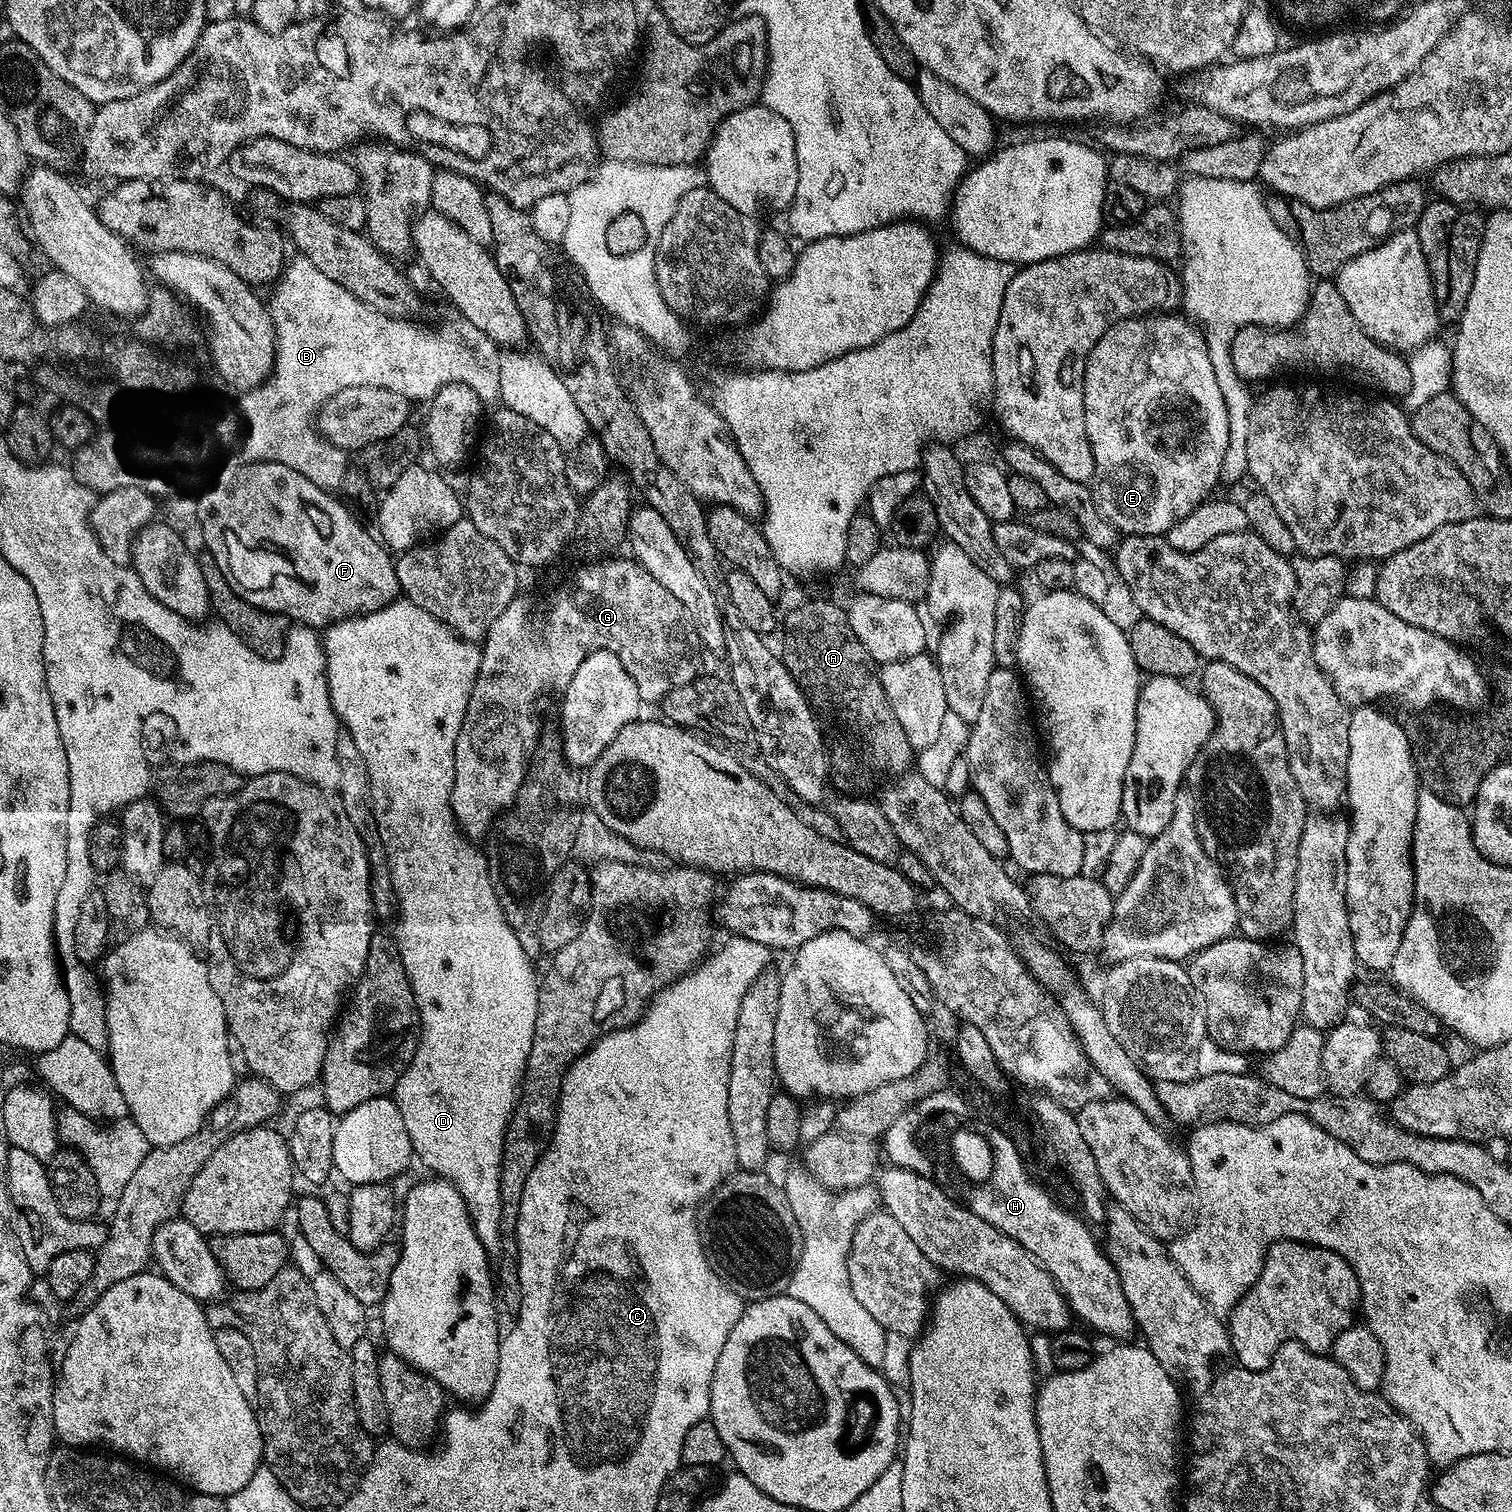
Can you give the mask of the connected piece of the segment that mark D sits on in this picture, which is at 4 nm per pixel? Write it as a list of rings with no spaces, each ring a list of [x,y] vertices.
[[[397,598],[377,612],[365,612],[353,616],[351,620],[338,620],[323,633],[322,639],[332,708],[336,711],[336,718],[340,721],[343,731],[348,732],[358,746],[359,753],[365,759],[366,770],[369,771],[369,792],[372,795],[374,818],[377,820],[378,832],[386,854],[390,858],[390,874],[394,874],[396,887],[398,919],[394,924],[396,927],[394,943],[400,952],[402,966],[410,978],[412,993],[420,1011],[420,1041],[416,1043],[414,1058],[408,1063],[408,1068],[402,1074],[400,1081],[396,1083],[394,1099],[402,1114],[402,1122],[406,1122],[406,1134],[410,1134],[415,1159],[421,1160],[432,1171],[429,1173],[435,1174],[439,1179],[449,1180],[459,1190],[468,1207],[474,1230],[478,1234],[478,1242],[482,1242],[489,1258],[496,1258],[496,1255],[499,1257],[504,1251],[506,1235],[504,1200],[500,1196],[504,1132],[508,1128],[508,1121],[512,1118],[512,1111],[516,1109],[524,1083],[524,1071],[534,1038],[540,989],[538,974],[536,976],[535,970],[532,969],[533,961],[524,953],[516,933],[510,930],[510,926],[505,922],[496,891],[488,877],[488,856],[472,849],[475,847],[460,831],[456,815],[452,812],[454,746],[480,669],[480,648],[473,641],[457,636],[447,625],[434,618],[434,614],[422,610],[416,604],[411,604],[406,598]]]

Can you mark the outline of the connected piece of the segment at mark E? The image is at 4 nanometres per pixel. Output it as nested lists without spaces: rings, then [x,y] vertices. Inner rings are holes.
[[[1149,314],[1131,320],[1119,320],[1098,338],[1094,350],[1090,350],[1084,371],[1084,417],[1086,418],[1086,438],[1090,438],[1090,450],[1094,454],[1094,474],[1090,481],[1092,497],[1100,515],[1116,527],[1117,533],[1124,536],[1164,536],[1190,510],[1194,510],[1213,495],[1212,487],[1219,485],[1222,460],[1226,458],[1228,442],[1227,410],[1218,390],[1208,353],[1205,333],[1187,315]]]

